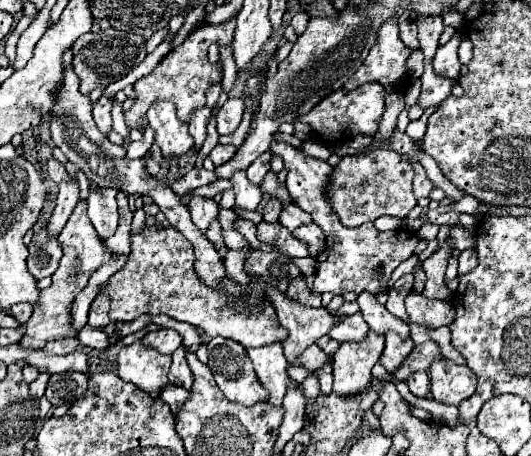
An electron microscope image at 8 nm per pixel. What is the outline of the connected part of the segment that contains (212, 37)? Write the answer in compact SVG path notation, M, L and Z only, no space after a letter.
M228 20L224 24L216 24L216 26L198 26L178 48L170 50L170 54L150 74L142 76L134 84L134 92L138 96L138 100L134 102L132 110L124 114L128 128L138 128L140 118L146 114L150 104L154 104L154 100L170 100L170 102L174 102L176 110L178 110L178 118L188 122L190 112L206 104L208 86L222 80L222 66L220 64L212 66L208 62L208 46L212 42L218 42L220 46L230 44L232 34L234 34L234 20Z

